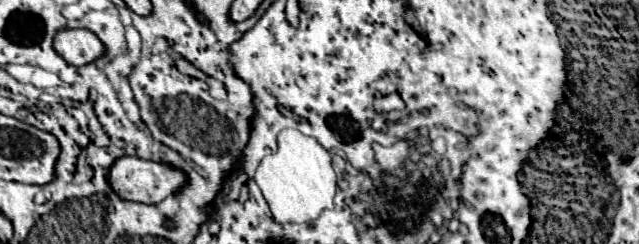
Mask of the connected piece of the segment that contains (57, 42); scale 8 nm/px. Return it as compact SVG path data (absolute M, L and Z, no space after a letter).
M61 29L53 37L53 49L71 65L87 65L103 51L103 43L89 29Z

